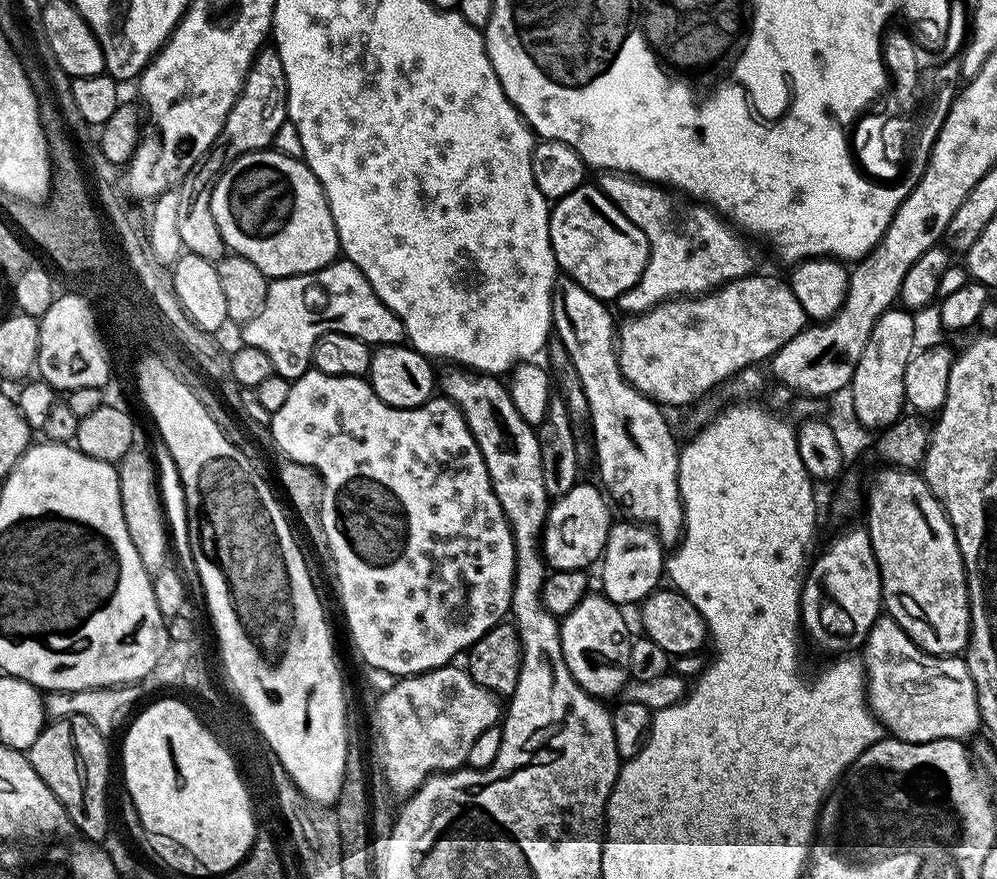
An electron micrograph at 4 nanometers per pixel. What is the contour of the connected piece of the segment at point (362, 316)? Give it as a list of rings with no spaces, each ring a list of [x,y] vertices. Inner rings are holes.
[[[346,258],[337,259],[317,272],[273,279],[268,286],[266,306],[262,306],[262,314],[258,314],[258,318],[250,318],[250,322],[242,325],[242,332],[243,343],[258,346],[258,350],[266,350],[270,362],[274,362],[276,375],[284,376],[289,382],[297,380],[303,372],[309,371],[314,342],[327,332],[350,334],[366,341],[369,346],[404,344],[406,340],[402,322],[380,301],[368,279]]]

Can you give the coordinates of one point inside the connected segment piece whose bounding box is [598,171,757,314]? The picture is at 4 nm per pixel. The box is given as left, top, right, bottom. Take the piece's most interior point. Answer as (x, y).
(692, 249)

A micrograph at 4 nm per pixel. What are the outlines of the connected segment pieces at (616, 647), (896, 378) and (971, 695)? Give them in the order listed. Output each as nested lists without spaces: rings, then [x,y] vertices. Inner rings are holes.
[[[589,594],[560,620],[560,641],[562,642],[562,658],[566,658],[566,666],[586,690],[586,694],[605,698],[616,696],[625,691],[630,680],[630,646],[633,633],[628,633],[628,624],[624,621],[621,605],[607,600],[602,594]]]
[[[888,309],[875,323],[866,349],[862,350],[849,386],[856,416],[868,429],[882,430],[892,426],[900,420],[902,408],[905,409],[904,370],[917,347],[914,320],[915,317],[905,309]]]
[[[891,618],[877,620],[862,649],[862,663],[866,677],[868,706],[885,729],[897,740],[930,742],[931,740],[964,740],[981,727],[980,707],[976,687],[970,678],[967,663],[960,656],[931,656],[923,652]]]

